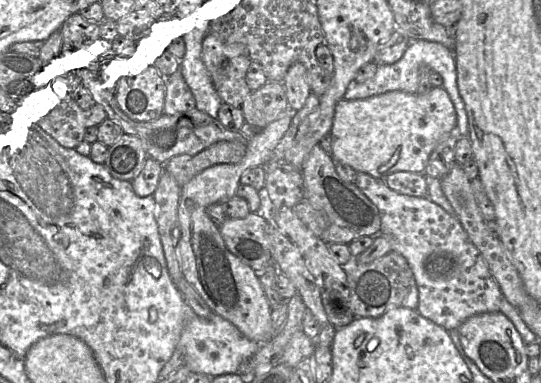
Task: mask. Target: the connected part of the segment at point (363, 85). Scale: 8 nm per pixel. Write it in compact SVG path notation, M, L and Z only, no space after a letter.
M411 37L407 47L398 60L389 64L378 64L374 76L364 82L357 82L355 79L351 81L345 91L344 98L364 99L372 95L395 90L416 93L419 86L419 69L422 66L427 66L442 76L443 87L449 94L456 110L458 134L468 137L469 124L464 101L458 90L455 55L453 50L438 42L429 41L420 37Z

